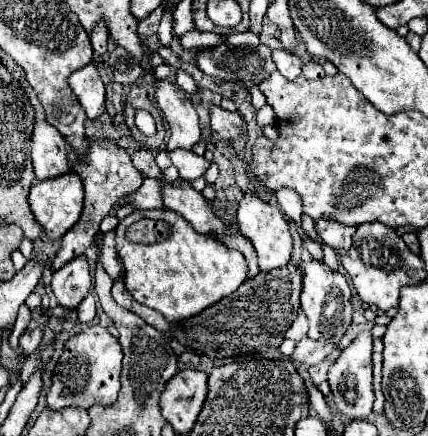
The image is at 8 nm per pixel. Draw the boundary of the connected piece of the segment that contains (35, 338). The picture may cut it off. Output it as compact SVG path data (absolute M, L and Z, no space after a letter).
M42 325L36 327L36 329L30 331L30 333L24 333L24 335L20 337L20 347L22 347L22 351L24 351L24 353L34 353L34 351L38 349L38 345L42 343L42 337L44 337L44 327L42 327Z

